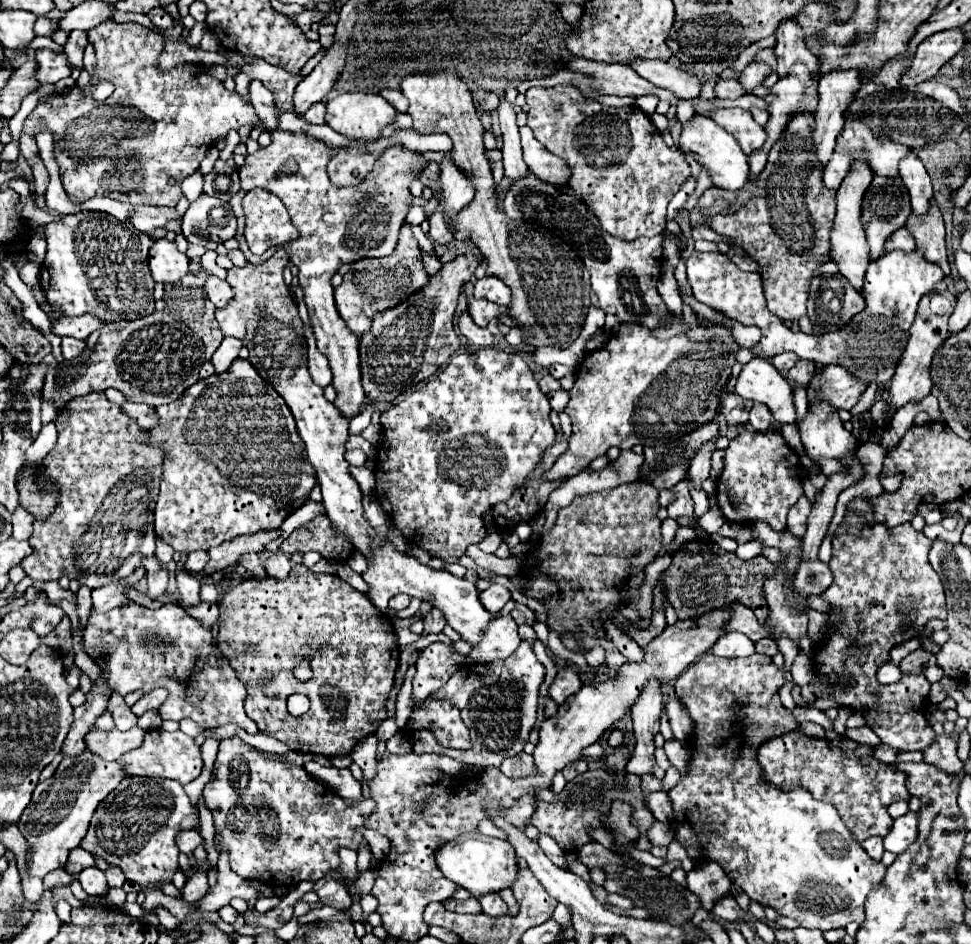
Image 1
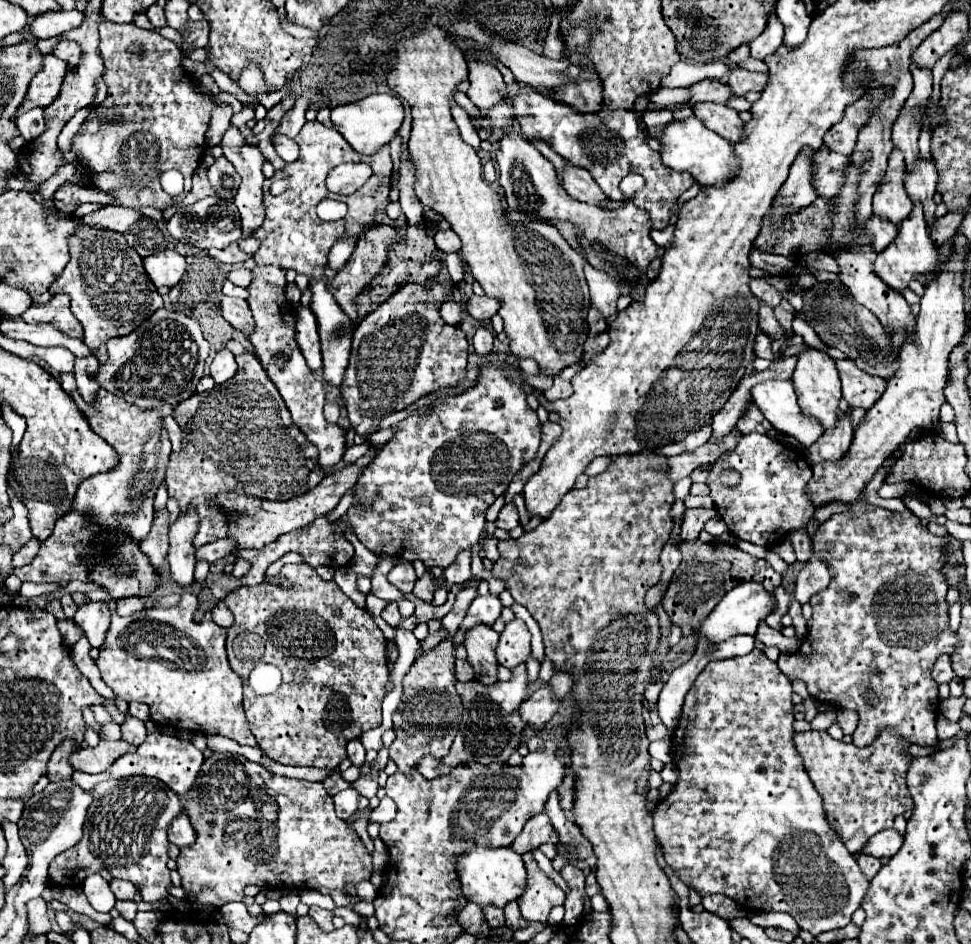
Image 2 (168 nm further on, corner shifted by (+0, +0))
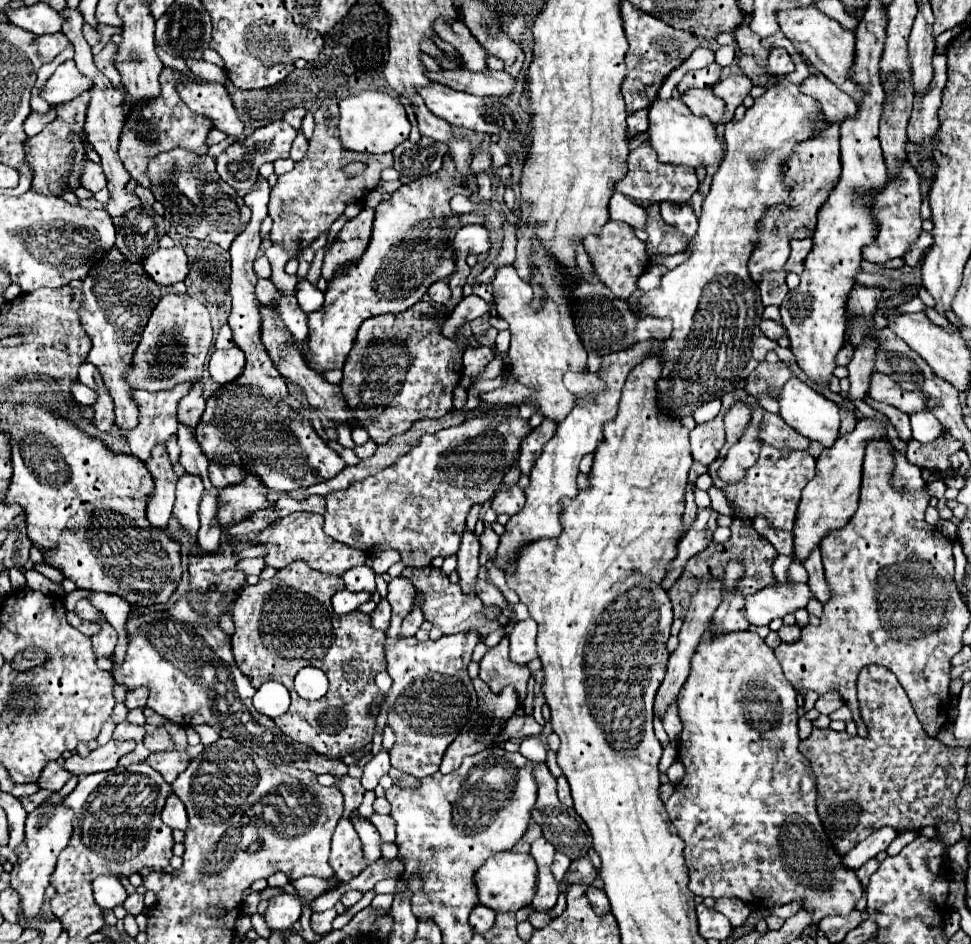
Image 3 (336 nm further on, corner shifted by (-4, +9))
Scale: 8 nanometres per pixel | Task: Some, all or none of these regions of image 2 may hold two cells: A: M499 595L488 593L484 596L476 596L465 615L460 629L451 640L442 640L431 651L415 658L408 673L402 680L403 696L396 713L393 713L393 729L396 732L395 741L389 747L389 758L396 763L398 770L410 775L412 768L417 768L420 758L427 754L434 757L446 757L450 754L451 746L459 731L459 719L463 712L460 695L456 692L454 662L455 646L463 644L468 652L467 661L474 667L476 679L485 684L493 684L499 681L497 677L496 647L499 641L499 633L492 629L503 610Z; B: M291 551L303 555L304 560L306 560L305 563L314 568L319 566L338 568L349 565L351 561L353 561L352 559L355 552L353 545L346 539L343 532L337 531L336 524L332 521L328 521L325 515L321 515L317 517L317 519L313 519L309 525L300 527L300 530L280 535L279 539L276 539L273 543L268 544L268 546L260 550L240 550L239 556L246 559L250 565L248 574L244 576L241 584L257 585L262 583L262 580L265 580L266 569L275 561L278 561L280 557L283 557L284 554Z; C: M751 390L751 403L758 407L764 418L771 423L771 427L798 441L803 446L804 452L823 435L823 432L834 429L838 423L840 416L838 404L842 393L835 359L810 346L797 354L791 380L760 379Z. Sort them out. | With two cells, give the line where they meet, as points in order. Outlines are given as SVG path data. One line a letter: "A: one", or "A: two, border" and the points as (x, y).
A: two, border (490, 626), (483, 622), (474, 623), (463, 632), (463, 643)
B: one
C: two, border (791, 380), (790, 382), (793, 385), (800, 411), (806, 417), (816, 421), (823, 431)

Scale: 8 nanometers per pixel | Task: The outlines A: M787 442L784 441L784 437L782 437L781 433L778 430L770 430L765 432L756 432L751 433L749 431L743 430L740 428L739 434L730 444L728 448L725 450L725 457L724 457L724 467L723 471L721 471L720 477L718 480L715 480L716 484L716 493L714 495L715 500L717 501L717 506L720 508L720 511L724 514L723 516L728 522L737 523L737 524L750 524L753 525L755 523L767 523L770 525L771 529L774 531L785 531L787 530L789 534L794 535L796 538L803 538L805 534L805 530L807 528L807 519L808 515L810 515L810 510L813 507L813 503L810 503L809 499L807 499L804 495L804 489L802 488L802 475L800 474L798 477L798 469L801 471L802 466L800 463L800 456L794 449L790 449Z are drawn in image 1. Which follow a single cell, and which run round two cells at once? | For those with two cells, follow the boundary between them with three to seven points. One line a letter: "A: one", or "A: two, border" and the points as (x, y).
A: two, border (804, 496), (802, 495), (788, 509), (786, 529)

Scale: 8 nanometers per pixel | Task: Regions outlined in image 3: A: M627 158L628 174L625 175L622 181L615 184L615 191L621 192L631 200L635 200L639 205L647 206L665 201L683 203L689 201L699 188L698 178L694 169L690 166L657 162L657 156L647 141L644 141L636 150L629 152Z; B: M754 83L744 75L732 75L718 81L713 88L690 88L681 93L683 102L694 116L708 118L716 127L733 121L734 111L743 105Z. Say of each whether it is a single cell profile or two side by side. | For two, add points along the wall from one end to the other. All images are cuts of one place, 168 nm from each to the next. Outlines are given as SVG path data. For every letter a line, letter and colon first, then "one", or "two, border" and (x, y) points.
A: one
B: two, border (712, 89), (724, 102), (720, 119), (721, 125)

